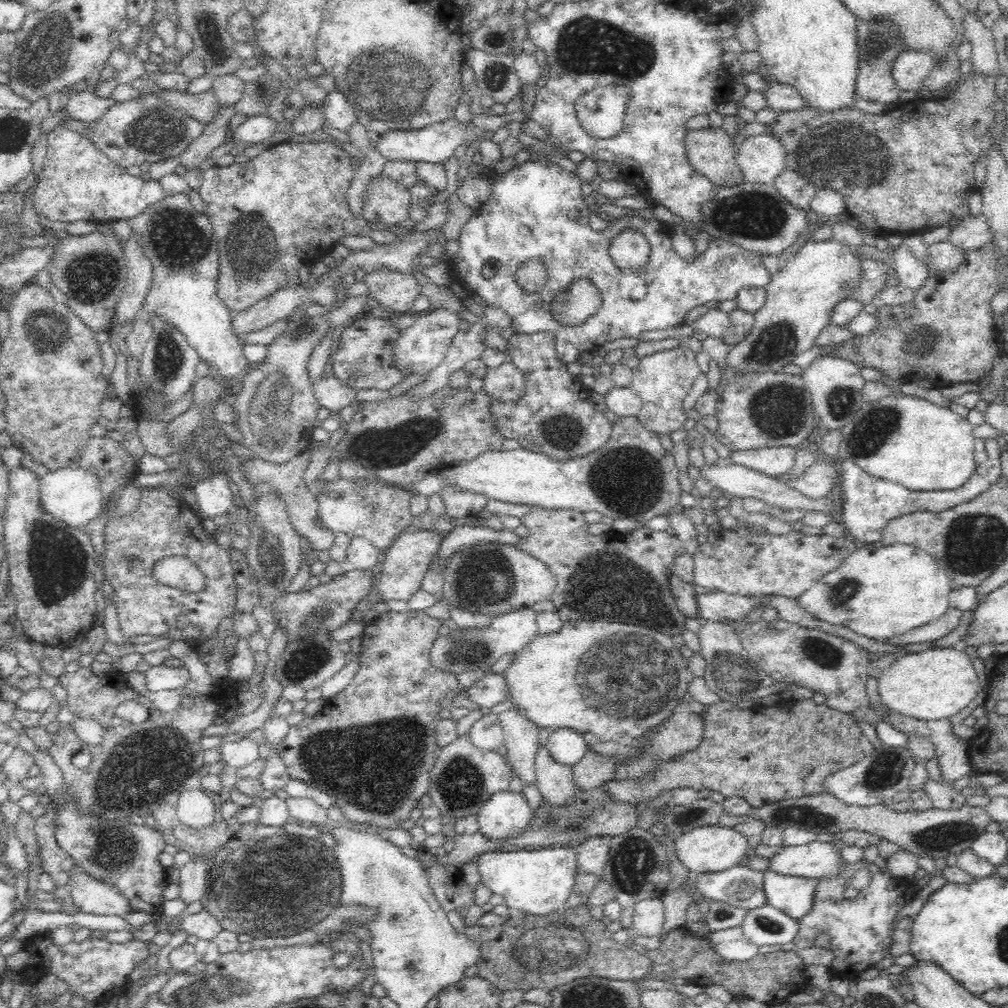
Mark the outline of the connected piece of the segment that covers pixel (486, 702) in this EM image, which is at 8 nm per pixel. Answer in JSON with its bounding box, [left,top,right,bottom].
[465,673,511,711]

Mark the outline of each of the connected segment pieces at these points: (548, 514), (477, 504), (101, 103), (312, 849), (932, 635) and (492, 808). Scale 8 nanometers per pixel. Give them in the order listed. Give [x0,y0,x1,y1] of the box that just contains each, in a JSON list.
[[517,507,685,636],[438,484,489,520],[64,91,118,123],[203,823,341,938],[889,607,962,644],[477,789,533,838]]

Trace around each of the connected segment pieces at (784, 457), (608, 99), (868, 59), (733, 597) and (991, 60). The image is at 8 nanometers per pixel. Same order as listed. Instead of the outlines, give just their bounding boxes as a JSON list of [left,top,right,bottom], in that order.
[[729,446,796,477],[575,86,628,139],[855,16,906,104],[696,591,759,622],[963,13,1001,76]]

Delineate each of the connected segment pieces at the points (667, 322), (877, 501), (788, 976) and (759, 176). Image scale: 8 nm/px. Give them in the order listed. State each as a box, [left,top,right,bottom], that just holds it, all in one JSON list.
[[450,158,773,364],[839,440,1002,545],[644,928,808,1007],[735,133,786,185]]

